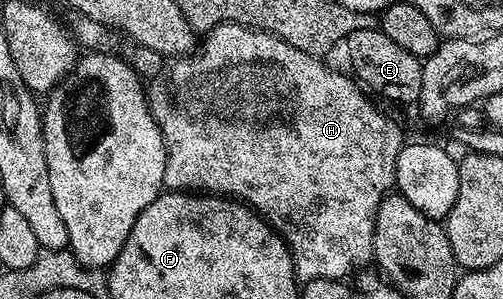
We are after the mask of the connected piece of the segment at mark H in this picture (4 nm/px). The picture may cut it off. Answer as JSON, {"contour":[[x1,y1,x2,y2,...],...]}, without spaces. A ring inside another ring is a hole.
{"contour":[[220,23,203,36,202,42,191,54,187,57,173,58,169,62,172,64,165,69,164,75,158,76,146,87,148,108,152,111,153,121,160,126,166,145,165,188,168,191,222,195,247,203,275,231,283,233,284,242,292,250,296,278,300,281,309,279,344,281,349,278,348,274,351,276,353,272,367,264,364,262,372,259,372,238,378,205,384,196,396,187,398,153,404,148,406,142,406,136,400,132,399,125,382,108,375,107,371,103,373,100,366,94,365,88,351,74,343,75,342,72,327,67,324,62,323,58,306,53,302,49,294,49,294,45,282,41,270,31,249,27,242,23],[288,223,292,226,292,231,286,230]]}

